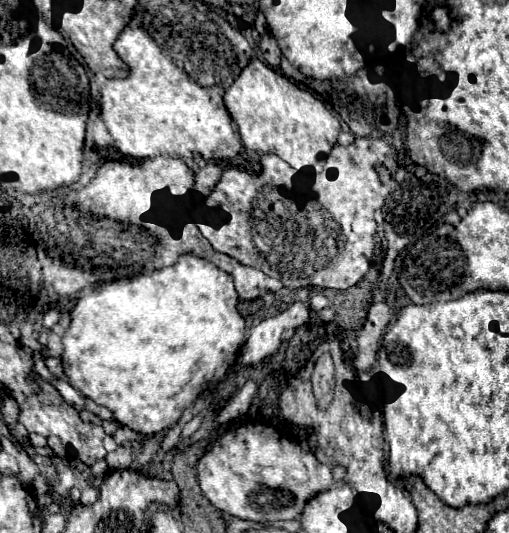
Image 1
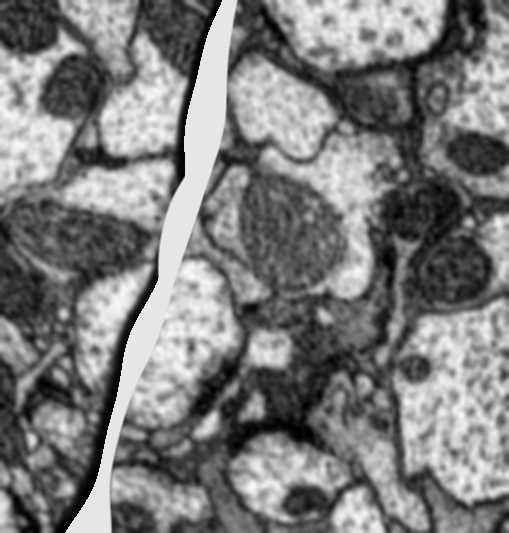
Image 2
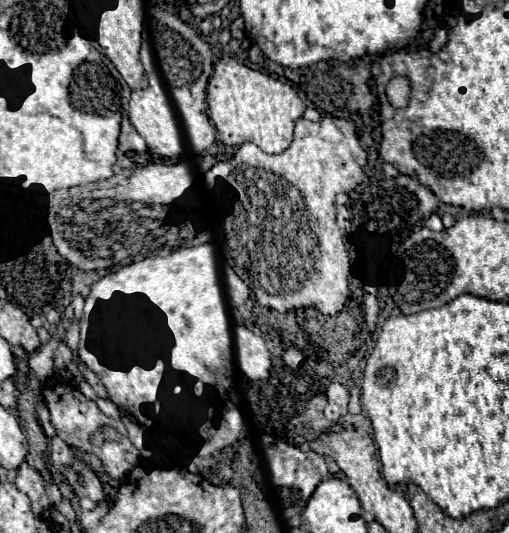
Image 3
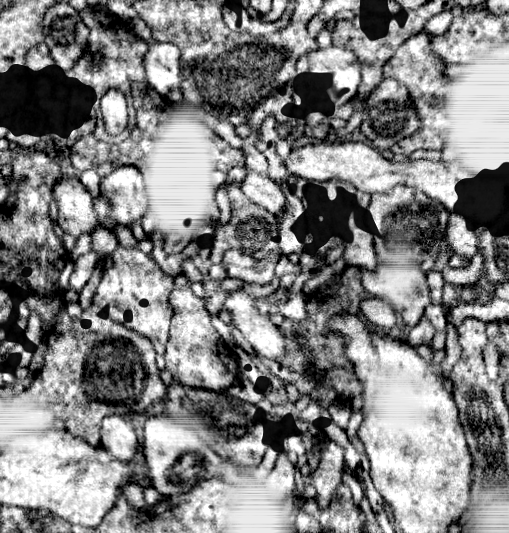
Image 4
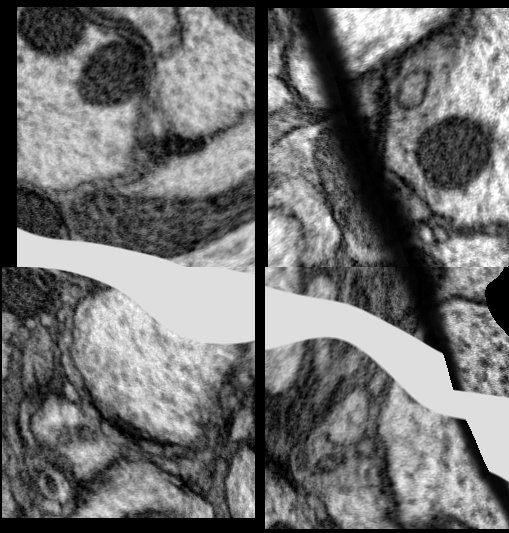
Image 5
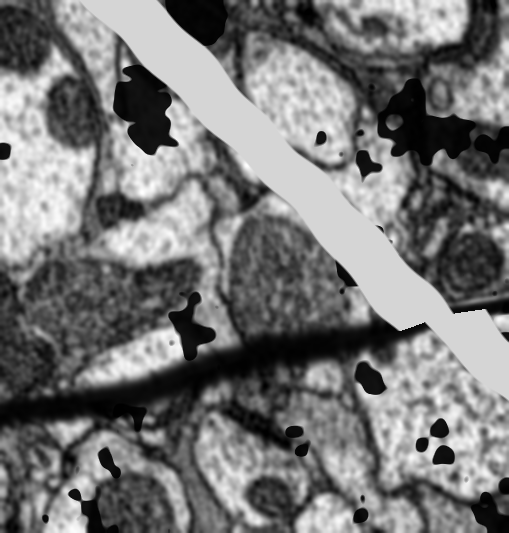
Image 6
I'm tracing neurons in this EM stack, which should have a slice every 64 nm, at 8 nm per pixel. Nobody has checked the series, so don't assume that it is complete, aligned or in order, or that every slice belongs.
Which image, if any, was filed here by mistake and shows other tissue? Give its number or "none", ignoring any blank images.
4

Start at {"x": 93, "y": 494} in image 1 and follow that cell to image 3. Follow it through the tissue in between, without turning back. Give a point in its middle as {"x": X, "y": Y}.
{"x": 90, "y": 519}

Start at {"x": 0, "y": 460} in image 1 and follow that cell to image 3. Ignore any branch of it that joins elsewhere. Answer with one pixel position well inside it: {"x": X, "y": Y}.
{"x": 29, "y": 481}

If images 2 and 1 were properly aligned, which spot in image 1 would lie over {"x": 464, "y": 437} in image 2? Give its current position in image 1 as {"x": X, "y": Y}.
{"x": 452, "y": 436}

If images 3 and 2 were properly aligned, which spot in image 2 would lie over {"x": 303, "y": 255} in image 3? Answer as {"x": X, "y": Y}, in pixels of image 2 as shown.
{"x": 327, "y": 254}

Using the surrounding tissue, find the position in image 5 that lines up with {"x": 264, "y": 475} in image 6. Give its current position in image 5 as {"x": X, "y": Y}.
{"x": 280, "y": 519}

